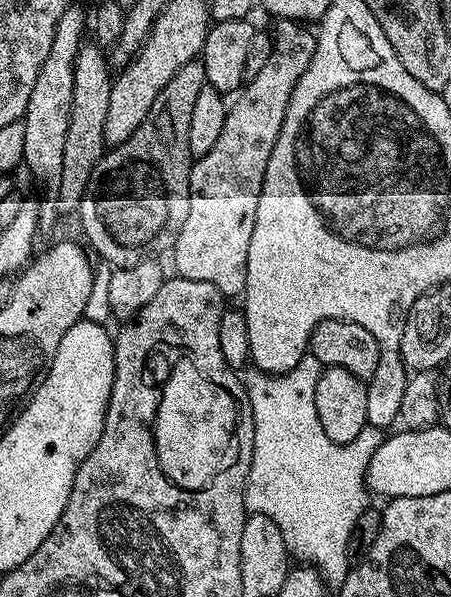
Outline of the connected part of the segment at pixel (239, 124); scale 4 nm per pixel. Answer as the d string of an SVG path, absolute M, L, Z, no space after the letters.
M276 20L274 22L273 36L271 39L271 50L269 51L269 59L265 62L265 67L261 67L261 71L257 71L255 77L250 78L242 86L241 92L230 102L227 114L225 115L225 127L221 127L221 135L217 139L217 143L209 150L209 155L198 158L191 167L191 198L189 199L189 219L185 219L185 227L181 227L181 231L177 235L173 246L173 254L175 253L175 269L174 272L185 279L197 279L201 283L213 283L213 287L217 287L222 291L224 298L238 298L243 290L247 287L247 264L249 263L249 239L253 239L253 223L257 215L257 199L261 199L261 187L265 179L265 167L269 167L269 155L273 155L273 147L277 143L277 135L281 135L281 123L285 123L285 107L289 107L289 99L293 95L293 87L297 87L297 83L301 79L301 75L305 75L305 71L309 67L309 63L313 63L313 55L315 54L316 34L311 33L310 28L304 27L298 21L292 20Z

